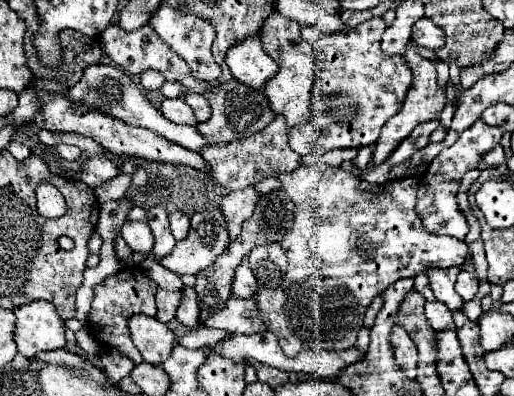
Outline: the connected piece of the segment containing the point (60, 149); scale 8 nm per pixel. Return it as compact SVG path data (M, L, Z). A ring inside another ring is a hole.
M57 146L55 148L55 152L57 152L57 156L61 158L61 160L65 160L65 162L73 162L73 160L79 160L81 158L81 150L77 148L77 146Z

